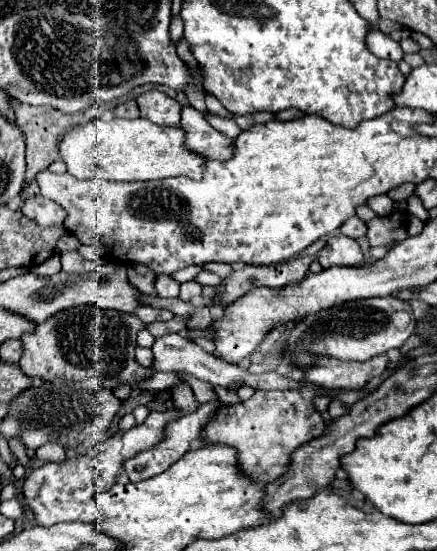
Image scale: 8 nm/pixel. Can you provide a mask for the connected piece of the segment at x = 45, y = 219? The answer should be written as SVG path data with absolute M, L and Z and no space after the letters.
M44 196L28 198L22 206L22 214L36 222L40 228L54 228L54 226L64 226L66 214L60 206L56 206L52 200Z

